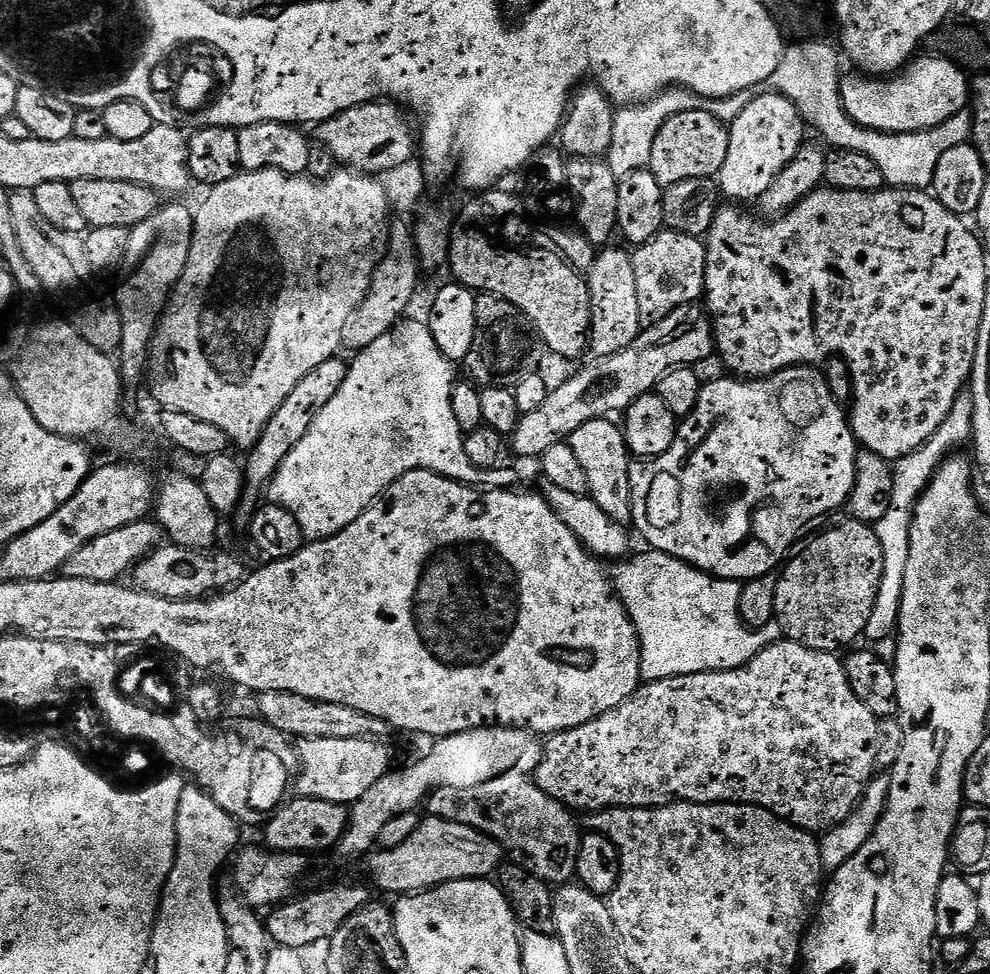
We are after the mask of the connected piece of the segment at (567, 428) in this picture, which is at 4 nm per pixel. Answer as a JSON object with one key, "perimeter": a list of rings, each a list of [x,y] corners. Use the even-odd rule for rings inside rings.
{"perimeter":[[[699,303],[687,304],[678,310],[674,310],[666,318],[662,318],[657,324],[647,325],[641,331],[640,336],[626,350],[615,352],[609,356],[597,356],[589,359],[589,364],[585,368],[580,368],[569,380],[564,380],[560,385],[553,387],[548,393],[546,402],[538,406],[538,410],[530,410],[521,415],[518,426],[510,434],[510,448],[520,456],[532,456],[539,458],[550,446],[562,444],[568,437],[591,420],[603,420],[615,417],[628,411],[630,405],[638,398],[642,398],[646,393],[653,391],[656,384],[666,373],[675,368],[686,368],[696,364],[702,358],[713,355],[714,337],[712,335],[712,321],[705,309]]]}

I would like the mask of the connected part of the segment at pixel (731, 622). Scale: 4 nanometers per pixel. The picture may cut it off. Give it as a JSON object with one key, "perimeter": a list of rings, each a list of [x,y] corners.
{"perimeter":[[[647,550],[641,556],[633,555],[631,558],[625,558],[615,565],[616,569],[611,569],[610,579],[614,585],[614,591],[624,603],[624,608],[628,612],[628,617],[632,620],[632,625],[636,627],[636,633],[640,639],[640,679],[644,682],[653,680],[665,680],[671,676],[689,676],[699,672],[725,672],[731,668],[741,668],[744,664],[750,663],[756,655],[764,648],[770,647],[781,639],[782,633],[780,625],[773,622],[764,628],[756,631],[751,630],[739,618],[739,596],[741,585],[734,580],[721,580],[718,576],[710,576],[706,572],[700,571],[699,568],[692,567],[685,560],[679,560],[673,556],[667,556],[664,552]]]}

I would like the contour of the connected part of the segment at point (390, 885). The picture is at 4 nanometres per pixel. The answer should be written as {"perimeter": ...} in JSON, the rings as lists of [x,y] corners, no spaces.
{"perimeter":[[[435,818],[425,821],[425,824],[424,821],[417,823],[414,834],[402,846],[371,853],[373,885],[376,883],[384,892],[415,894],[449,884],[451,880],[483,880],[501,867],[502,849],[496,840],[458,822]]]}

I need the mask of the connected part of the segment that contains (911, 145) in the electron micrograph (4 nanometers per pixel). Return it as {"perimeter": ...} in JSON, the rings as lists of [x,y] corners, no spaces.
{"perimeter":[[[792,42],[787,45],[778,62],[778,70],[774,70],[770,81],[771,91],[777,92],[794,102],[800,111],[801,118],[809,129],[820,131],[819,139],[825,145],[842,150],[858,150],[858,154],[866,154],[882,170],[885,185],[894,188],[931,189],[934,174],[938,170],[938,162],[954,146],[962,146],[972,140],[972,114],[965,110],[946,118],[938,126],[921,132],[894,134],[879,132],[858,126],[846,114],[840,97],[841,73],[836,73],[836,52],[828,42]]]}

